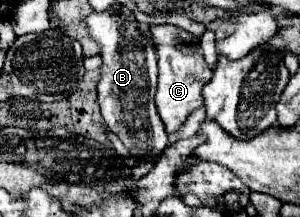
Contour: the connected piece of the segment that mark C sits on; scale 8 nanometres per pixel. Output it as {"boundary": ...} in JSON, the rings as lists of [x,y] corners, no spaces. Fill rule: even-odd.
{"boundary":[[[148,25],[148,31],[152,33],[152,41],[156,45],[158,51],[158,87],[156,87],[156,107],[158,113],[166,125],[168,133],[176,133],[178,127],[184,123],[184,119],[196,109],[204,105],[204,97],[202,97],[202,87],[206,85],[206,79],[210,79],[210,67],[204,61],[200,43],[190,41],[186,45],[178,43],[178,35],[180,35],[180,27],[176,25]]]}

